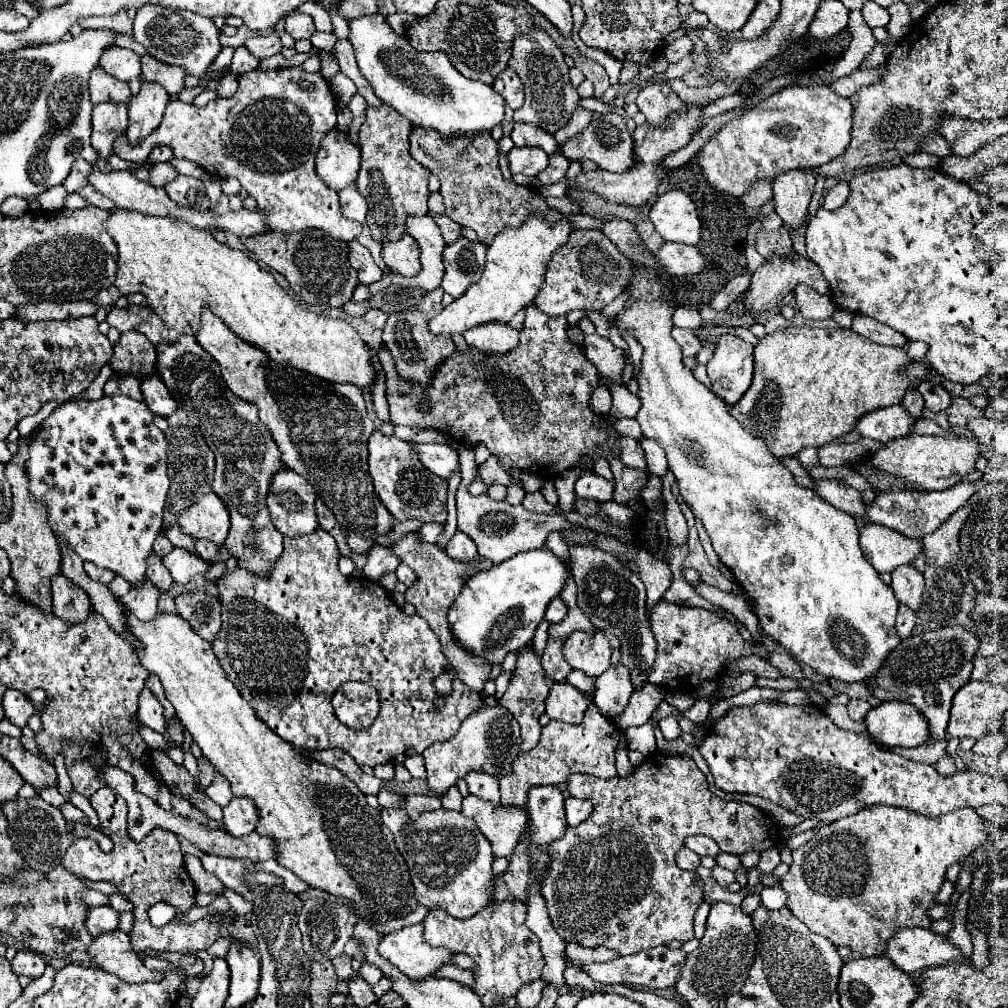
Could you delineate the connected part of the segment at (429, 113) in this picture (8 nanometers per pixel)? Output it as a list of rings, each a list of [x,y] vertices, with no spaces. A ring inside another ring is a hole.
[[[369,14],[369,16],[359,16],[349,20],[349,42],[353,44],[357,66],[365,80],[373,86],[375,94],[399,114],[411,120],[413,126],[433,126],[435,130],[441,130],[441,136],[455,136],[455,134],[465,134],[473,136],[477,132],[489,130],[503,120],[503,106],[505,100],[487,84],[467,80],[463,74],[459,74],[453,64],[449,62],[447,54],[443,52],[417,52],[409,42],[397,34],[385,20],[383,14]]]

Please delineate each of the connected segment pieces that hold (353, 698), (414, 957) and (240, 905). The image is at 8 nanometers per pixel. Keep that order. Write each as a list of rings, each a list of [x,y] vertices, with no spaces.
[[[347,682],[335,692],[333,708],[345,726],[355,730],[367,728],[379,712],[377,692],[365,682]]]
[[[423,924],[405,926],[381,938],[381,956],[397,966],[407,978],[417,980],[429,976],[433,970],[449,964],[451,952],[429,946],[423,936]]]
[[[225,888],[223,890],[223,894],[221,896],[225,896],[227,898],[227,902],[231,904],[231,908],[237,912],[237,914],[249,914],[251,912],[251,908],[253,908],[253,904],[251,902],[247,902],[247,900],[243,900],[239,894],[235,894],[233,890],[229,890],[229,888]]]

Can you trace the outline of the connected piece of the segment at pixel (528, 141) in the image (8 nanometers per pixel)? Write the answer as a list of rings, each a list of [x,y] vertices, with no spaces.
[[[513,124],[513,132],[511,132],[511,140],[515,142],[515,146],[537,146],[543,148],[549,156],[557,150],[557,142],[551,134],[547,134],[545,130],[541,130],[535,124]]]

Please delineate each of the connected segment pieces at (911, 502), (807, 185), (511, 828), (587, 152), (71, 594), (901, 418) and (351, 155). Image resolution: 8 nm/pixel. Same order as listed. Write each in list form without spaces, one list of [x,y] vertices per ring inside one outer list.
[[[959,482],[953,488],[941,490],[941,492],[877,492],[875,500],[871,504],[865,504],[865,514],[861,520],[865,524],[883,524],[887,528],[893,528],[899,534],[905,534],[907,538],[923,538],[937,530],[955,510],[963,508],[973,492],[983,488],[985,482]]]
[[[791,168],[775,176],[773,202],[775,212],[783,218],[783,224],[793,230],[805,222],[807,206],[813,196],[817,174],[809,168]]]
[[[473,794],[463,800],[463,814],[471,816],[487,840],[491,840],[493,854],[507,858],[513,854],[529,822],[525,810],[517,806],[493,804]]]
[[[611,112],[611,114],[603,114],[599,120],[593,120],[587,130],[583,130],[581,134],[569,138],[561,150],[565,154],[565,158],[569,160],[579,160],[579,158],[589,158],[593,160],[601,170],[609,170],[609,172],[623,172],[627,166],[631,166],[631,146],[633,146],[633,138],[625,126],[623,116]]]
[[[61,572],[51,578],[51,594],[53,594],[53,612],[67,624],[83,622],[87,618],[87,612],[91,608],[87,592],[83,592]]]
[[[895,404],[883,410],[873,410],[871,414],[865,414],[863,418],[857,420],[855,430],[861,436],[869,436],[879,442],[889,442],[911,434],[913,422],[915,420],[911,420],[911,416],[901,410],[901,404]]]
[[[329,130],[317,152],[317,174],[335,190],[345,188],[357,180],[361,152],[339,130]]]

